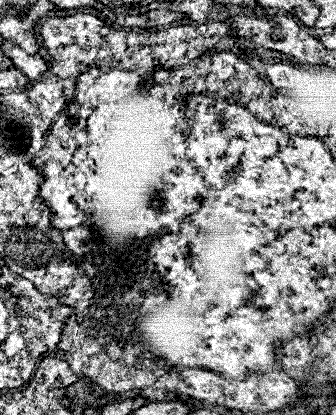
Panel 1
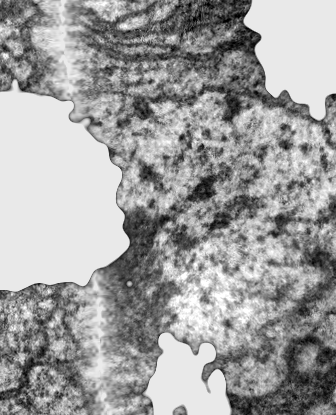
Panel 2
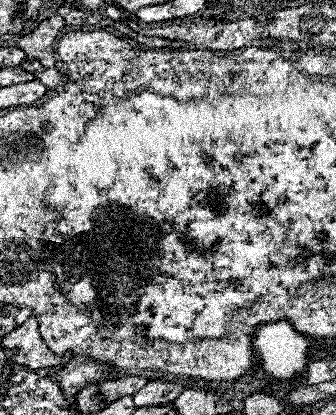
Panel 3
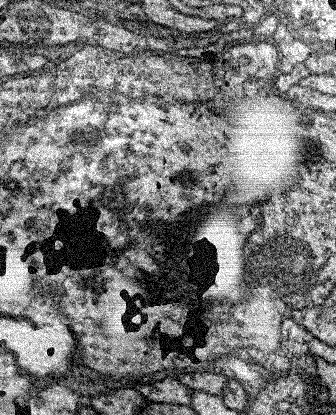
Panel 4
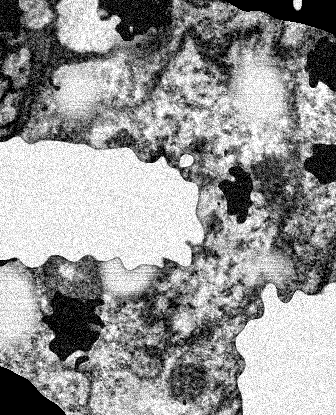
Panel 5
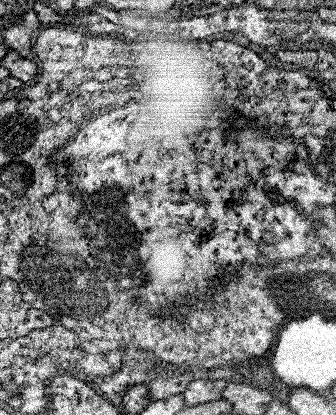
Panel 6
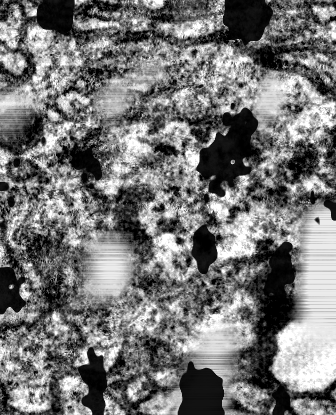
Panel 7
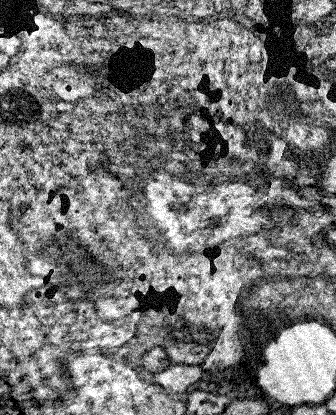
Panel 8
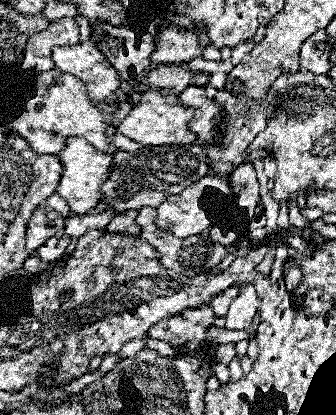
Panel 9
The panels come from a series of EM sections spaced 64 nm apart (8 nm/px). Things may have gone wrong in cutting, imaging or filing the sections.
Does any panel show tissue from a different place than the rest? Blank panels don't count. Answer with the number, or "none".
9

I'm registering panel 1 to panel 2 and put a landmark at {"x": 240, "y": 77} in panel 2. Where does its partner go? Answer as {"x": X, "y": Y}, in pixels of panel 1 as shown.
{"x": 229, "y": 86}

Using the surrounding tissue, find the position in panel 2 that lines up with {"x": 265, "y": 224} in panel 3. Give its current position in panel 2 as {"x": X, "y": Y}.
{"x": 253, "y": 220}

